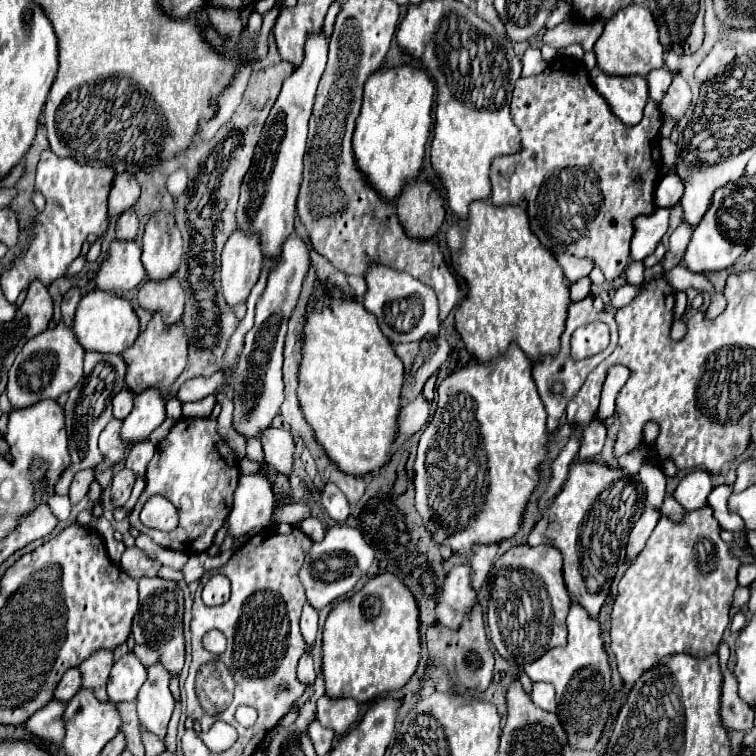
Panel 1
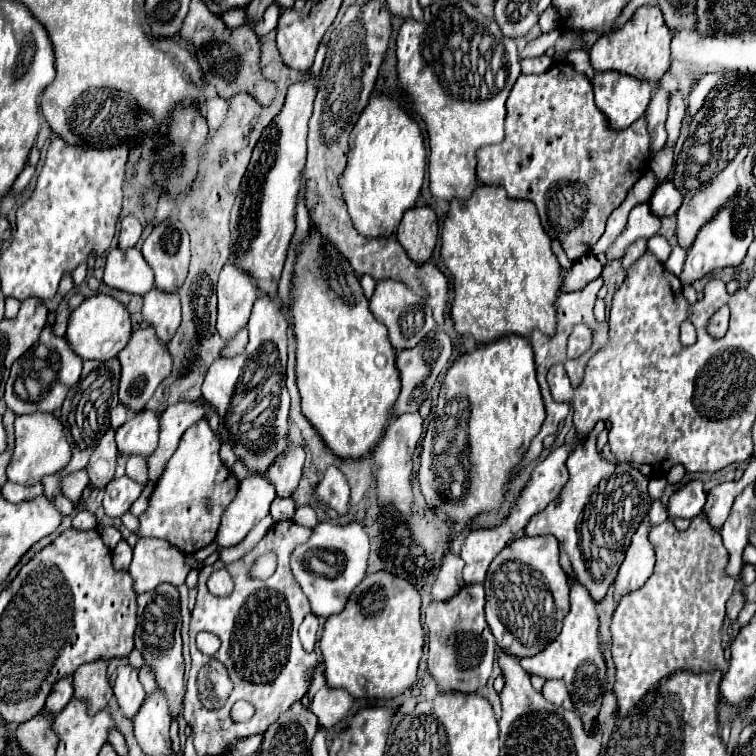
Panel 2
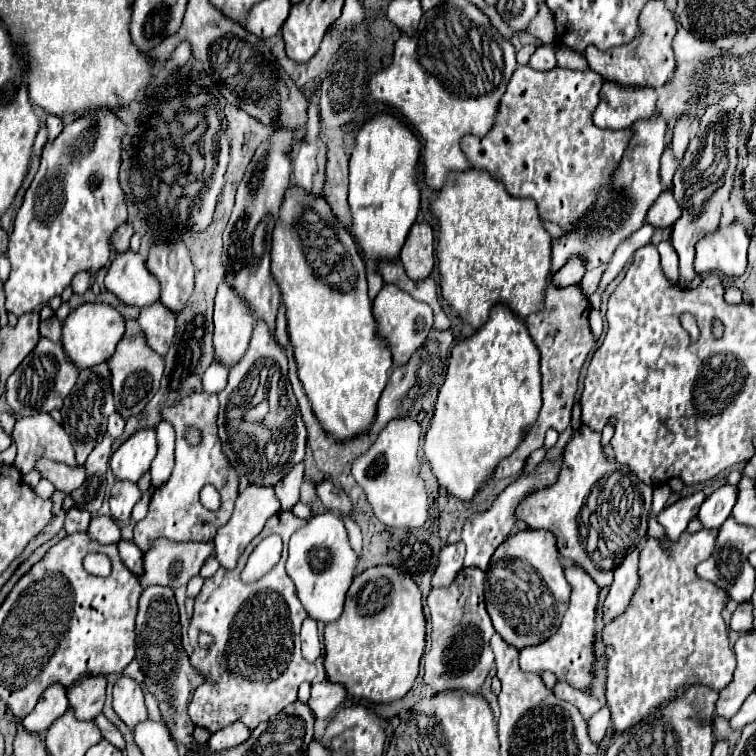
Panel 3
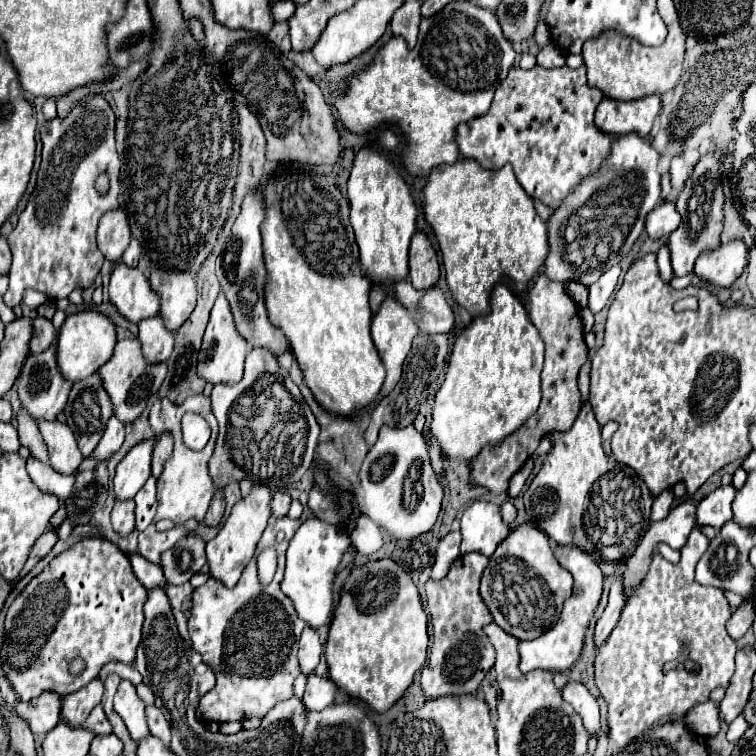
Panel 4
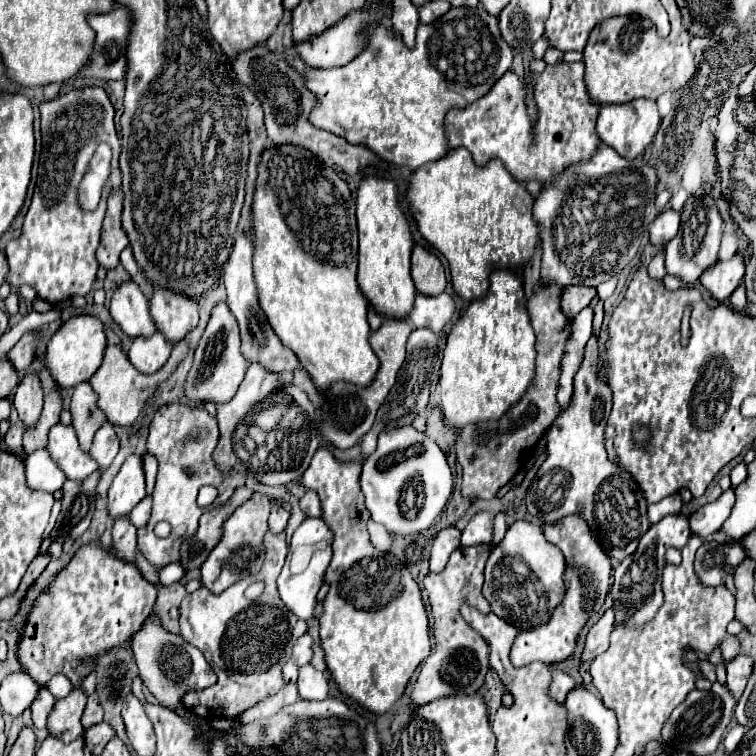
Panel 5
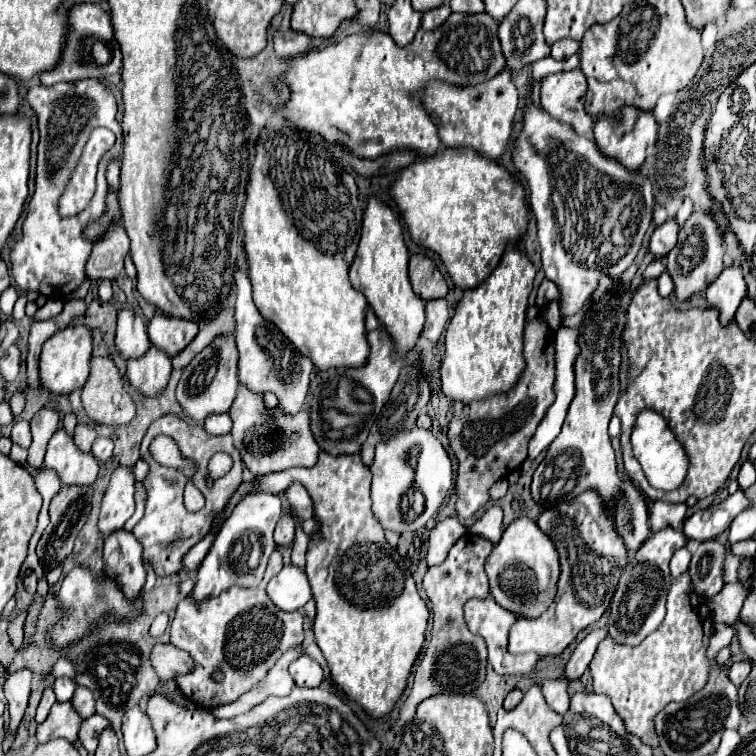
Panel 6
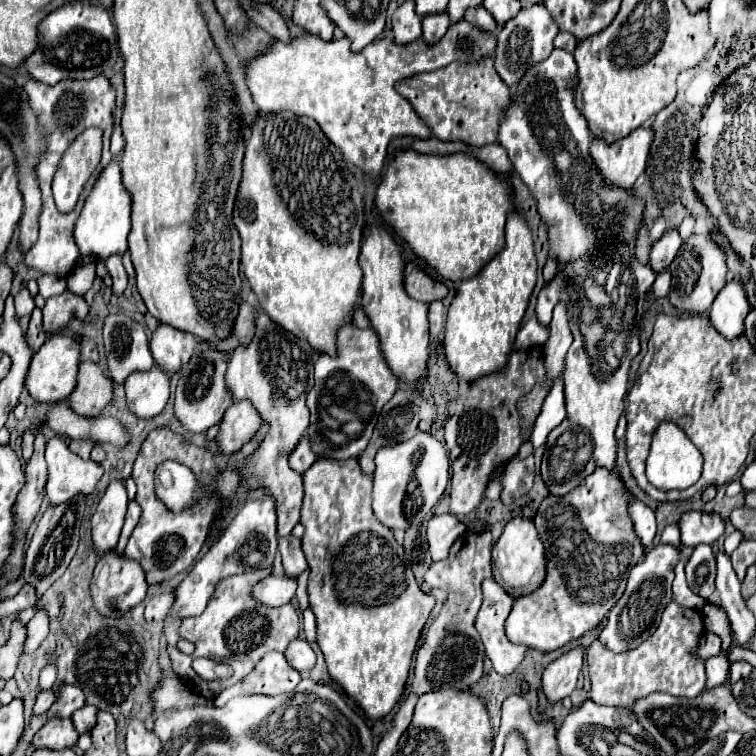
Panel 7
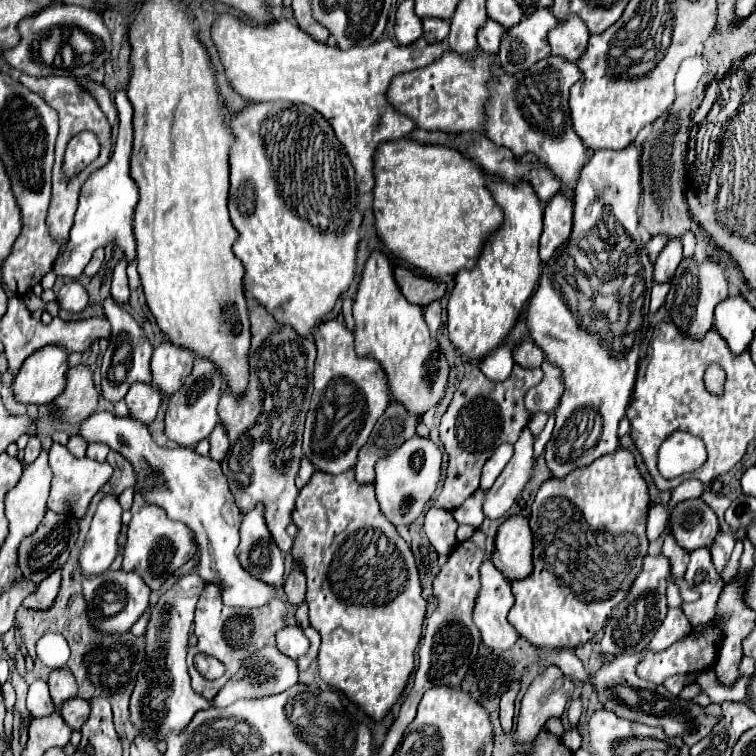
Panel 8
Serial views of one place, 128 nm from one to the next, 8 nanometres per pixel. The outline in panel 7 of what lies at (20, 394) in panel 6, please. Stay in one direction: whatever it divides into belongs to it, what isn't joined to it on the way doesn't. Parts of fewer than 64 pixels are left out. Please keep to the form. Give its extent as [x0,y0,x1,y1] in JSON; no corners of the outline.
[26,307,46,354]

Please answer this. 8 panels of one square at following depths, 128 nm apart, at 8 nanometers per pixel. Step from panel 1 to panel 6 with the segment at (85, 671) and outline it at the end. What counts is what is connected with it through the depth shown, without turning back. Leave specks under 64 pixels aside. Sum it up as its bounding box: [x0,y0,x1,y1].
[36,702,82,744]

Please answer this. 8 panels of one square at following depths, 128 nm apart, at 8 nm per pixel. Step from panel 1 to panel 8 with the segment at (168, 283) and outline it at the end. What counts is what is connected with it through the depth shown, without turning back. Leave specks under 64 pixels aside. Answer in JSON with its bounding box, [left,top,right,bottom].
[126,384,162,426]

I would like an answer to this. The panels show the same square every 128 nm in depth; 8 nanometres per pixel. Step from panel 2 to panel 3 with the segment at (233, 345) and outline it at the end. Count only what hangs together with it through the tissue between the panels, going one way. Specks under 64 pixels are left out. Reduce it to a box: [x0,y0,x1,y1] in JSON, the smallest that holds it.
[204,362,226,392]

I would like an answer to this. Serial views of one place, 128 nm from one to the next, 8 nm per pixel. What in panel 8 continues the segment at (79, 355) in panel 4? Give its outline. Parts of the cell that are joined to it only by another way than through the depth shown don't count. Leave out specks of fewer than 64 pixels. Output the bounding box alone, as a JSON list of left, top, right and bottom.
[12,346,68,406]

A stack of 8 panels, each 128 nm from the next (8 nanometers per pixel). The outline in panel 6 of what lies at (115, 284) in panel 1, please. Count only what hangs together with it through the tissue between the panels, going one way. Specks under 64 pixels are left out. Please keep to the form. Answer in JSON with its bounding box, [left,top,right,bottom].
[114,310,150,360]

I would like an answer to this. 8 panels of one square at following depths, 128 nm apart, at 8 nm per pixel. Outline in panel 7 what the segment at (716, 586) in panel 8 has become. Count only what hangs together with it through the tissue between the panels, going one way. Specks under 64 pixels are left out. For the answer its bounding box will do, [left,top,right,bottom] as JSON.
[686,544,722,660]

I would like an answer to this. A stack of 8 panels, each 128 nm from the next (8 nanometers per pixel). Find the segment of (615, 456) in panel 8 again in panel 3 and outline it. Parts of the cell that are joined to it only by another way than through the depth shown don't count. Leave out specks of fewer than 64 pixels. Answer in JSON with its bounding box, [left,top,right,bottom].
[520,564,598,690]

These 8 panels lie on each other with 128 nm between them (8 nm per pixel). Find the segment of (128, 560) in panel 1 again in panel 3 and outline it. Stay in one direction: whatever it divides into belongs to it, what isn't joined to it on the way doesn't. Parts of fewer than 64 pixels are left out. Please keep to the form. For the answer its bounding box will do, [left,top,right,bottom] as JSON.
[142,540,214,588]

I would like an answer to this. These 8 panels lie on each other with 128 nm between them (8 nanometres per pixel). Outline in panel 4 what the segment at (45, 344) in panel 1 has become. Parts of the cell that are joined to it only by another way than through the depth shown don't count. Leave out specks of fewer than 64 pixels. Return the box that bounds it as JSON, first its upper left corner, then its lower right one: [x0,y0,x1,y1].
[16,348,72,420]

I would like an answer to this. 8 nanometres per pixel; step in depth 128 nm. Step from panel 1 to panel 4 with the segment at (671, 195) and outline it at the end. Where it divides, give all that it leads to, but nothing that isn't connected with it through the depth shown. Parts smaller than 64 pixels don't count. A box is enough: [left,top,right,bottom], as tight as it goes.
[646,202,680,238]

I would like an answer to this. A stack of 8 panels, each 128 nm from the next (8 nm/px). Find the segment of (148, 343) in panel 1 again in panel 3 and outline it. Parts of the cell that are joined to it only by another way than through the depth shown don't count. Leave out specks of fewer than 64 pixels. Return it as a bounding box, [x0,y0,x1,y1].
[108,334,164,418]

